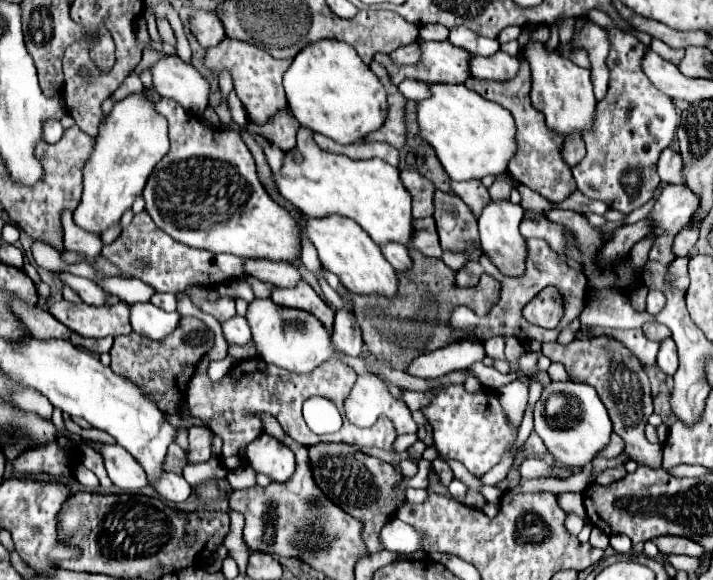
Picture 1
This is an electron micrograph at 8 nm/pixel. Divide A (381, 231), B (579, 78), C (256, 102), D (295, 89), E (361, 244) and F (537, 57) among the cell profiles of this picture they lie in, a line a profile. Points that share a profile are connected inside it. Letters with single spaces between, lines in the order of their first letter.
A
B F
C
D
E

